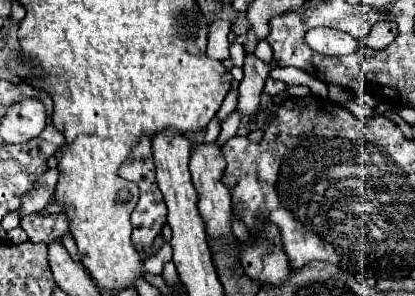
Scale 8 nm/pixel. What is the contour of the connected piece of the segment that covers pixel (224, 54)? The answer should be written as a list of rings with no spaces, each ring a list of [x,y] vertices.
[[[216,20],[210,26],[210,36],[208,36],[208,56],[210,58],[220,60],[220,62],[230,58],[228,32],[230,32],[230,22],[226,22],[226,20]]]

